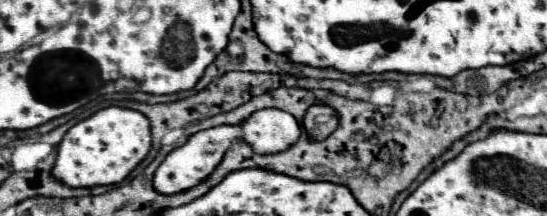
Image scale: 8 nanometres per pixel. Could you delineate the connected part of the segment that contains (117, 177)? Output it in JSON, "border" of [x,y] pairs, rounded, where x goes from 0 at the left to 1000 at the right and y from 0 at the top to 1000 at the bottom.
{"border":[[[197,495],[168,542],[139,569],[102,681],[102,755],[95,773],[95,819],[124,866],[179,866],[212,856],[227,838],[238,792],[271,718],[278,662],[271,551],[227,495]]]}

